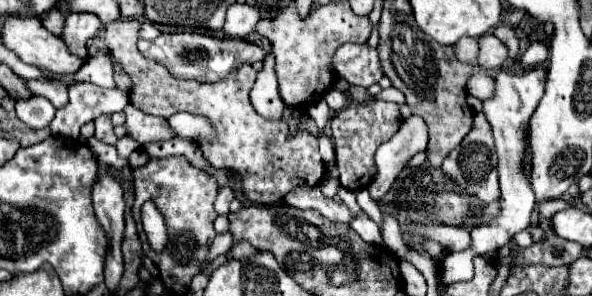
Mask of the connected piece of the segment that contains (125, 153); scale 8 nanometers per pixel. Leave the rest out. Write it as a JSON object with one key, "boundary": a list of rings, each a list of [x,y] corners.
{"boundary":[[[128,136],[119,138],[116,144],[116,149],[119,156],[128,159],[129,156],[139,148],[139,143],[131,140]]]}

